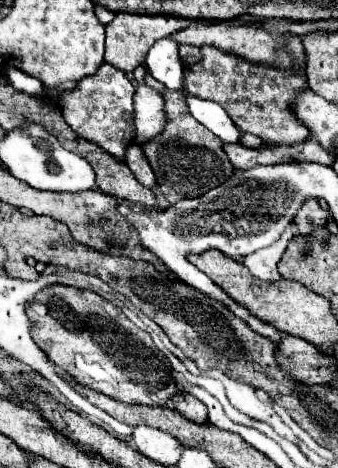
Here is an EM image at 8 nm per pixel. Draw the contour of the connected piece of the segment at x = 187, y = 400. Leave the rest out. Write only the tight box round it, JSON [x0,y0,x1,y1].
[173,392,207,424]

